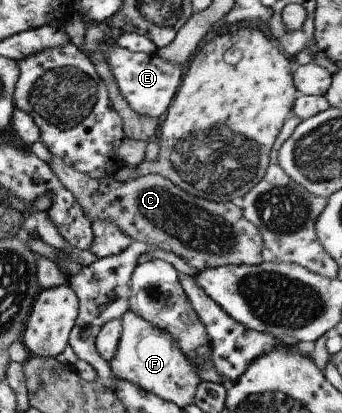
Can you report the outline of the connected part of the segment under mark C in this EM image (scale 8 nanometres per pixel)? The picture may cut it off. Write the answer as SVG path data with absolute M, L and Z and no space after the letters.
M52 155L49 166L62 185L77 199L90 223L110 220L132 240L147 243L152 249L174 252L198 271L228 264L254 265L263 262L261 251L264 240L260 230L244 217L243 211L233 202L213 202L193 196L159 173L138 175L122 182L115 180L113 176L96 179L76 171L59 155Z

